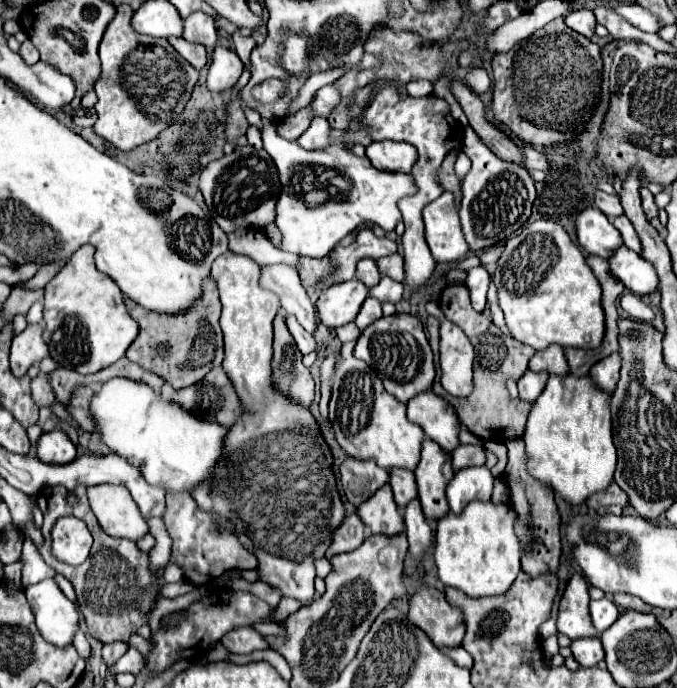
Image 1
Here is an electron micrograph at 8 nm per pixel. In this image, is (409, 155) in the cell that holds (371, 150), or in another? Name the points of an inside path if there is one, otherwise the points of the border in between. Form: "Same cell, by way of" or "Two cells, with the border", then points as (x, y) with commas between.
Same cell, by way of (387, 159)

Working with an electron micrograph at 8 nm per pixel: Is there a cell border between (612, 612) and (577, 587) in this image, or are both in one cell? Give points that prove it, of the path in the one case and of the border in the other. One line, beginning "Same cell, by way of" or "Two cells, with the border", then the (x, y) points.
Two cells, with the border (591, 600), (589, 602), (589, 612), (592, 620), (592, 625), (594, 626), (594, 629), (596, 629), (597, 631), (597, 636)

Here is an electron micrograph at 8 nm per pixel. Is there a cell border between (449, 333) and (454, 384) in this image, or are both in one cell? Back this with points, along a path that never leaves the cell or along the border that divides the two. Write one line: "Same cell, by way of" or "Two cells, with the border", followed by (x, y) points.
Same cell, by way of (447, 359)

